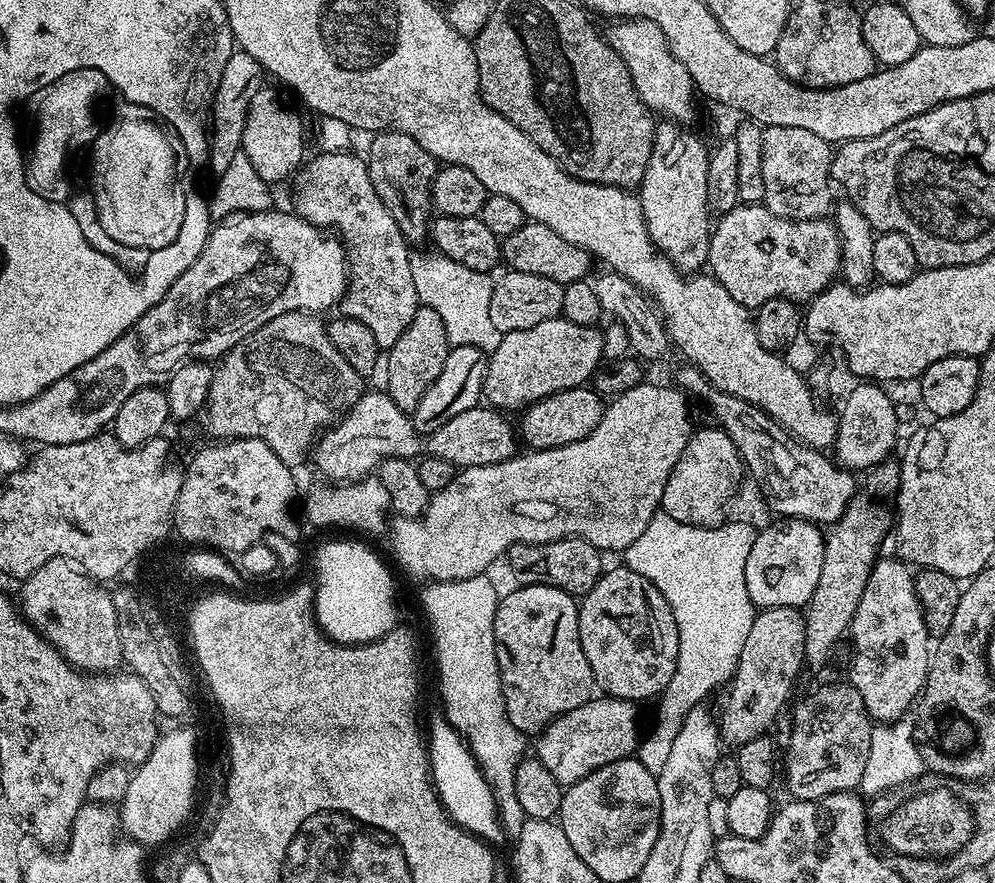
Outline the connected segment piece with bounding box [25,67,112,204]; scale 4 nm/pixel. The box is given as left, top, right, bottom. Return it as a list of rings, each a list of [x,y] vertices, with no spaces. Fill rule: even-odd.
[[[80,67],[56,79],[33,97],[36,134],[26,158],[25,176],[28,188],[44,201],[61,204],[71,197],[64,170],[68,150],[73,143],[85,142],[90,134],[86,119],[97,114],[109,94],[112,94],[112,87],[102,71],[96,67]]]

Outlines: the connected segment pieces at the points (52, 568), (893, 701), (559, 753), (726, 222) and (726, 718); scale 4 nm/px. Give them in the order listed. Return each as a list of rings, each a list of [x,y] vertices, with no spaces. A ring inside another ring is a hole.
[[[54,557],[46,561],[34,574],[23,581],[18,599],[18,608],[25,620],[60,651],[61,656],[74,668],[85,674],[112,674],[121,667],[124,655],[122,642],[118,638],[118,618],[114,610],[112,592],[101,581],[93,580],[87,572],[73,566],[69,561]]]
[[[885,558],[877,559],[876,565],[873,566],[870,578],[866,582],[866,590],[862,594],[862,602],[858,602],[858,610],[852,619],[852,627],[850,629],[850,640],[852,636],[852,665],[848,668],[847,679],[856,687],[858,694],[862,694],[862,702],[866,702],[866,710],[873,721],[895,722],[907,713],[904,711],[906,711],[915,700],[917,703],[918,697],[924,691],[924,683],[928,680],[928,665],[930,663],[930,637],[926,630],[926,622],[922,614],[920,599],[916,593],[916,582],[913,569],[899,558],[892,558],[892,560],[884,559]]]
[[[607,694],[599,698],[588,700],[578,706],[578,710],[562,714],[539,733],[535,759],[540,760],[562,786],[577,784],[602,766],[629,759],[641,739],[642,727],[636,721],[637,705],[633,701],[617,700]]]
[[[739,203],[734,210],[723,213],[717,220],[720,221],[717,224],[715,221],[711,229],[707,267],[714,279],[730,290],[730,298],[746,309],[755,310],[779,296],[808,302],[837,279],[840,270],[840,239],[831,219],[787,220],[778,218],[778,214],[764,207],[763,203]]]
[[[766,608],[757,611],[754,622],[750,626],[750,634],[746,638],[746,646],[742,646],[742,658],[736,667],[736,675],[730,681],[727,689],[728,701],[724,704],[724,713],[718,716],[720,725],[720,739],[725,745],[739,746],[750,742],[750,738],[758,738],[769,731],[768,727],[781,719],[780,711],[792,692],[792,676],[796,676],[805,667],[804,617],[799,608]]]

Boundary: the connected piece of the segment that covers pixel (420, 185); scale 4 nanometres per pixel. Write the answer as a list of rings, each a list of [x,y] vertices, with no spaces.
[[[378,132],[371,140],[366,163],[370,182],[374,182],[374,190],[378,190],[382,206],[390,210],[390,215],[394,217],[394,222],[398,222],[398,230],[402,230],[405,240],[415,242],[423,236],[425,239],[430,232],[430,215],[428,216],[429,209],[426,207],[430,200],[429,185],[438,171],[437,160],[426,150],[422,150],[422,146],[418,146],[418,142],[414,142],[410,134]]]

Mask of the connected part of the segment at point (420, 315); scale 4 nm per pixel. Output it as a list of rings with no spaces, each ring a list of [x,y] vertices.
[[[417,307],[414,318],[410,318],[410,326],[402,330],[402,338],[398,338],[398,342],[394,342],[394,346],[386,352],[386,391],[398,410],[409,414],[416,411],[418,402],[422,402],[422,394],[426,394],[434,378],[442,374],[449,347],[446,328],[438,312]]]

